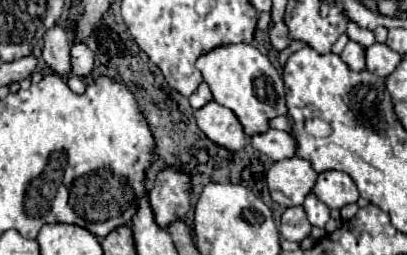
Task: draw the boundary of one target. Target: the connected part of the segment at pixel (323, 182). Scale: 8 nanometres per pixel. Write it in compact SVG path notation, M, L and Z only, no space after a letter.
M334 169L318 175L312 193L330 209L342 209L344 205L356 203L360 197L352 177L344 171L334 171Z

